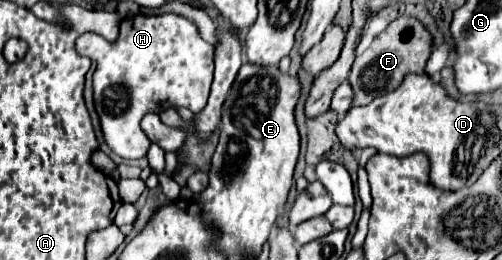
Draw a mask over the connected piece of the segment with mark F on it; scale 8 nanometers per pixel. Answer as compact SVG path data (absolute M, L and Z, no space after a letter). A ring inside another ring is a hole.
M400 16L396 18L384 32L380 32L374 42L356 56L356 62L350 72L350 84L354 88L354 106L364 106L372 102L376 96L382 96L390 90L396 90L398 82L408 72L422 72L432 52L432 34L426 26L414 16Z

